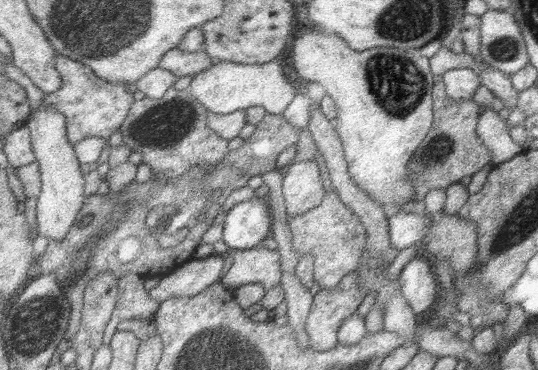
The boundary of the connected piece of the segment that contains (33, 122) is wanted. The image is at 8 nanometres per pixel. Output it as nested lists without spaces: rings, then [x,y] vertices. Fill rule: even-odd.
[[[39,106],[37,112],[31,112],[25,124],[31,132],[31,148],[35,162],[39,164],[41,192],[37,196],[37,236],[53,242],[61,242],[73,228],[77,214],[85,204],[83,196],[83,174],[79,172],[79,160],[75,156],[73,144],[67,138],[65,116],[49,106]]]

